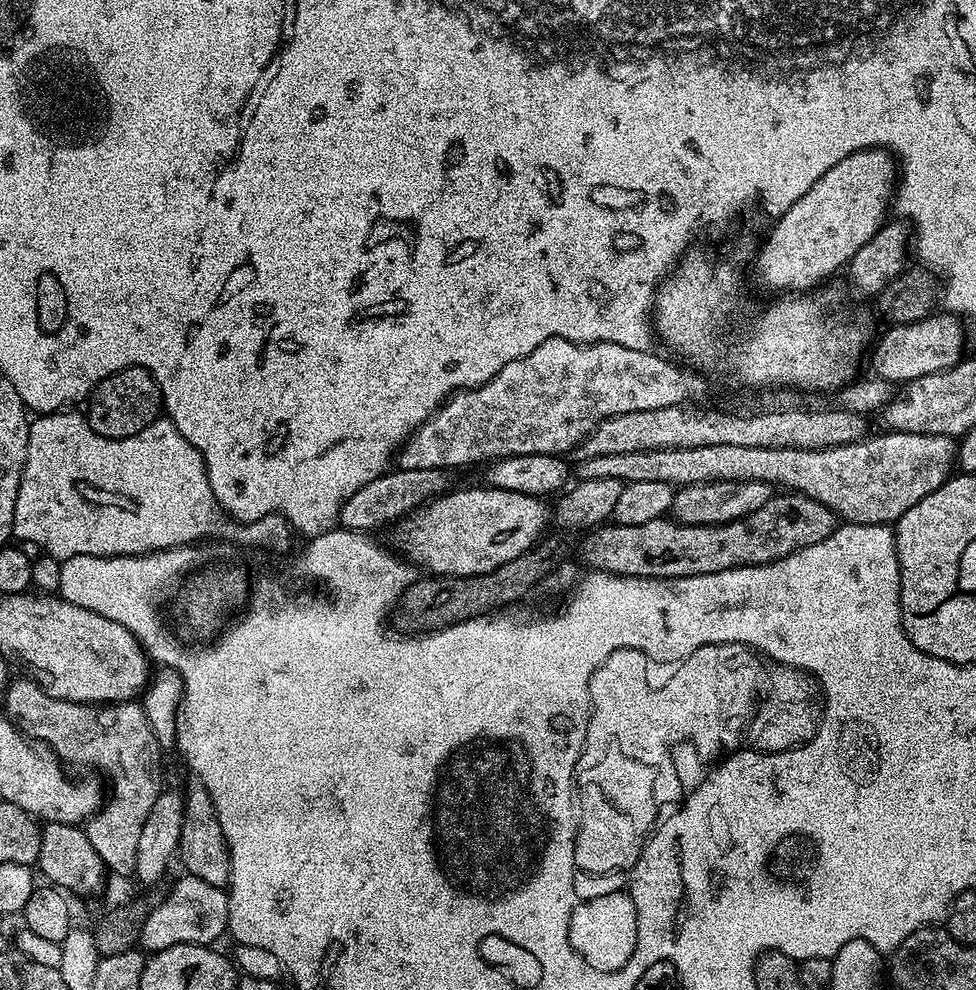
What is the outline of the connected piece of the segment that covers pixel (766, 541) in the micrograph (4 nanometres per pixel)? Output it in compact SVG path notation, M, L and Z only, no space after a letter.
M784 494L786 496L772 496L765 502L761 508L756 508L753 512L737 515L735 520L730 520L726 524L710 523L710 524L680 524L671 518L661 518L659 520L651 520L650 522L638 522L637 524L617 524L615 522L605 523L603 526L597 527L595 530L589 531L588 536L580 544L580 556L588 563L589 569L598 572L610 572L613 576L638 576L641 578L675 578L677 576L701 576L702 574L714 574L722 570L730 570L731 568L745 568L746 566L754 566L755 564L773 564L775 560L786 558L791 552L800 552L806 546L814 546L818 542L828 540L830 534L836 531L838 527L838 517L830 509L823 505L822 502L815 501L814 498L806 497L799 494Z

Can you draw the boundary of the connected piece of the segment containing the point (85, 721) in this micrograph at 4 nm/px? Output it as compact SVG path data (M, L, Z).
M23 679L9 683L3 693L3 711L25 736L33 741L41 740L36 742L51 749L65 765L85 764L88 770L108 775L112 792L110 788L100 811L87 821L86 831L90 846L98 850L105 869L131 877L136 870L142 826L150 815L150 806L160 797L160 783L164 780L160 769L162 749L143 707L136 702L95 705L59 700L46 694L35 680Z

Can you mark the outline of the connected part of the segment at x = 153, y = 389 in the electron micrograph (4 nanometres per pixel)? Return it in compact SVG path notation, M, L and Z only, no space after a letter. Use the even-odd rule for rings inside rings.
M127 368L110 374L92 389L87 401L86 419L95 432L106 438L126 438L138 434L162 416L160 387L144 368Z

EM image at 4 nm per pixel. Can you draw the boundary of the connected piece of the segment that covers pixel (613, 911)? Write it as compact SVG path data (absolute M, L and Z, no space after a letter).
M620 895L596 900L592 906L572 909L568 923L568 937L574 950L585 963L599 972L613 972L629 961L636 949L637 914L632 898Z

